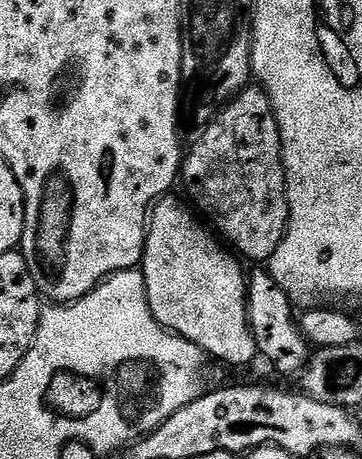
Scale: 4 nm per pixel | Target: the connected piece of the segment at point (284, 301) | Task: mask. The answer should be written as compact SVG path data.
M257 267L247 277L247 315L251 335L255 337L258 354L266 357L281 373L300 374L311 356L311 346L301 330L298 318L293 317L294 302L288 293L275 283L275 279L264 268Z

